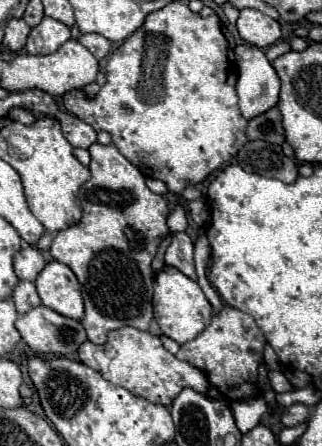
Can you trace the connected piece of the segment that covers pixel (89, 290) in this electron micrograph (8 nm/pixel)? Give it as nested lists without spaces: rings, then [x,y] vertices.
[[[94,143],[90,149],[92,177],[78,191],[82,205],[80,223],[58,231],[50,253],[66,263],[80,281],[86,313],[82,325],[92,343],[106,341],[112,329],[132,325],[148,329],[152,317],[152,259],[160,241],[168,235],[168,203],[146,187],[146,177],[114,143]]]

